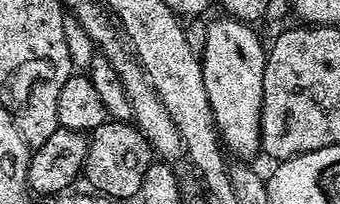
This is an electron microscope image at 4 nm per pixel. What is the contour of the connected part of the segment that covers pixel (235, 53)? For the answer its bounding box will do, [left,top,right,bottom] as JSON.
[201,16,267,160]

